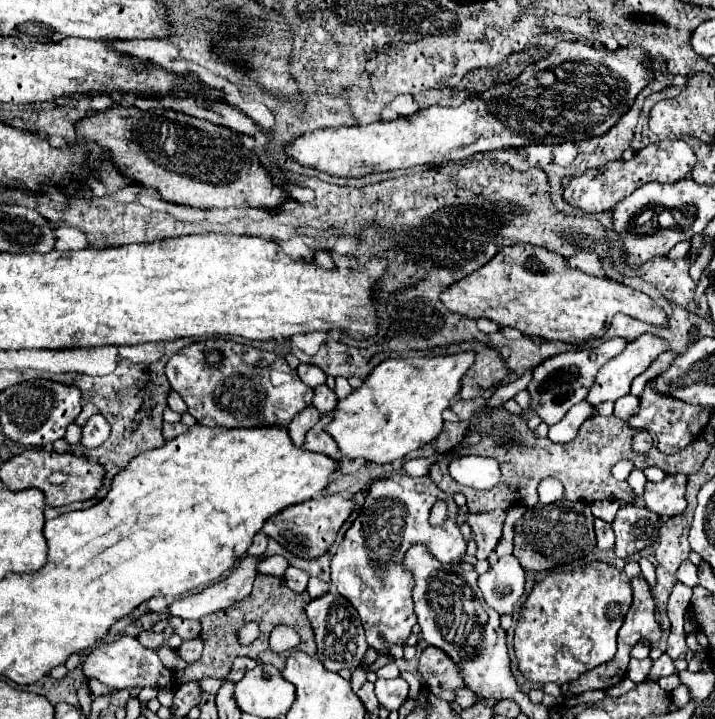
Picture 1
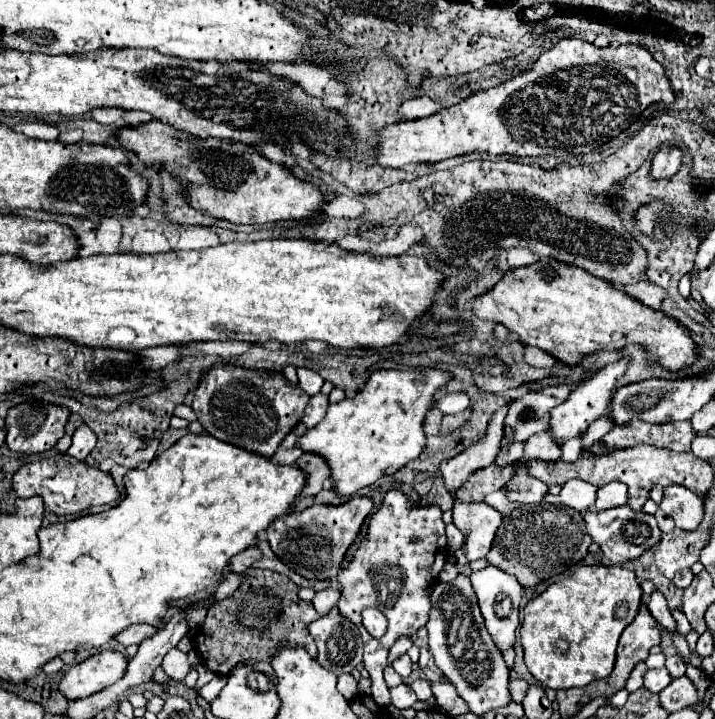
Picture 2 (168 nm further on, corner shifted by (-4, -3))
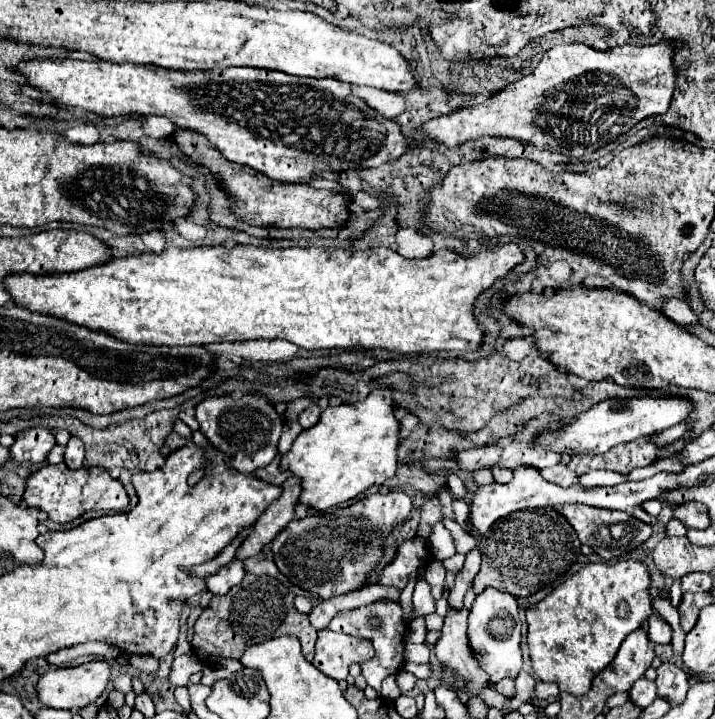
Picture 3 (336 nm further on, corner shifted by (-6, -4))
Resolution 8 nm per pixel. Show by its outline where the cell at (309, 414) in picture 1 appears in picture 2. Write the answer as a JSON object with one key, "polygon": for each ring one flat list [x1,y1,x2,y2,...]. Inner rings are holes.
{"polygon":[[299,423,295,425,295,429,283,439,283,443,279,445,277,453,273,455,273,461,275,463,281,463,281,465,293,465,301,455,303,455,303,449,297,447,297,441,299,437,303,437,307,433,307,425]]}

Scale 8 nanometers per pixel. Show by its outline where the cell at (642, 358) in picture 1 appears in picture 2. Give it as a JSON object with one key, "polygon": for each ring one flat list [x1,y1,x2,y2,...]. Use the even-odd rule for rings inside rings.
{"polygon":[[621,357,613,363,609,363,607,367,603,367,599,373,595,373,595,377,589,377,583,385,579,385,575,389,575,393,571,393,571,397,567,397,567,401,555,409,551,409,551,431,555,441,565,443,567,439,579,435,583,429,587,429,591,425,591,421,599,419,601,415,607,415,609,407,611,407,611,399,613,393,617,391,617,381,625,375,629,367,629,359]]}

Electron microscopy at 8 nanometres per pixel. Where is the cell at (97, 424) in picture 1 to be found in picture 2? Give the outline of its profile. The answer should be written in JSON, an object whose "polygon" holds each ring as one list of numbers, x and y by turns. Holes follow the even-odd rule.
{"polygon":[[81,425,81,427,75,429,75,433,73,433,73,445,69,447,67,453,69,453,71,457,83,461,83,459,93,451,95,445,97,445,97,435,95,435,95,431,93,431,89,425]]}

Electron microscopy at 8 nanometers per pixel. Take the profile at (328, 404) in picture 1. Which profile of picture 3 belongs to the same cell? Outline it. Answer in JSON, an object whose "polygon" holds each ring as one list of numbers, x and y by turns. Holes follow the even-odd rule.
{"polygon":[[311,404,309,408,305,408,305,410,299,414,299,424,301,424,303,428,311,428,311,426,317,424,319,414,321,414,319,406,317,406,317,404]]}

